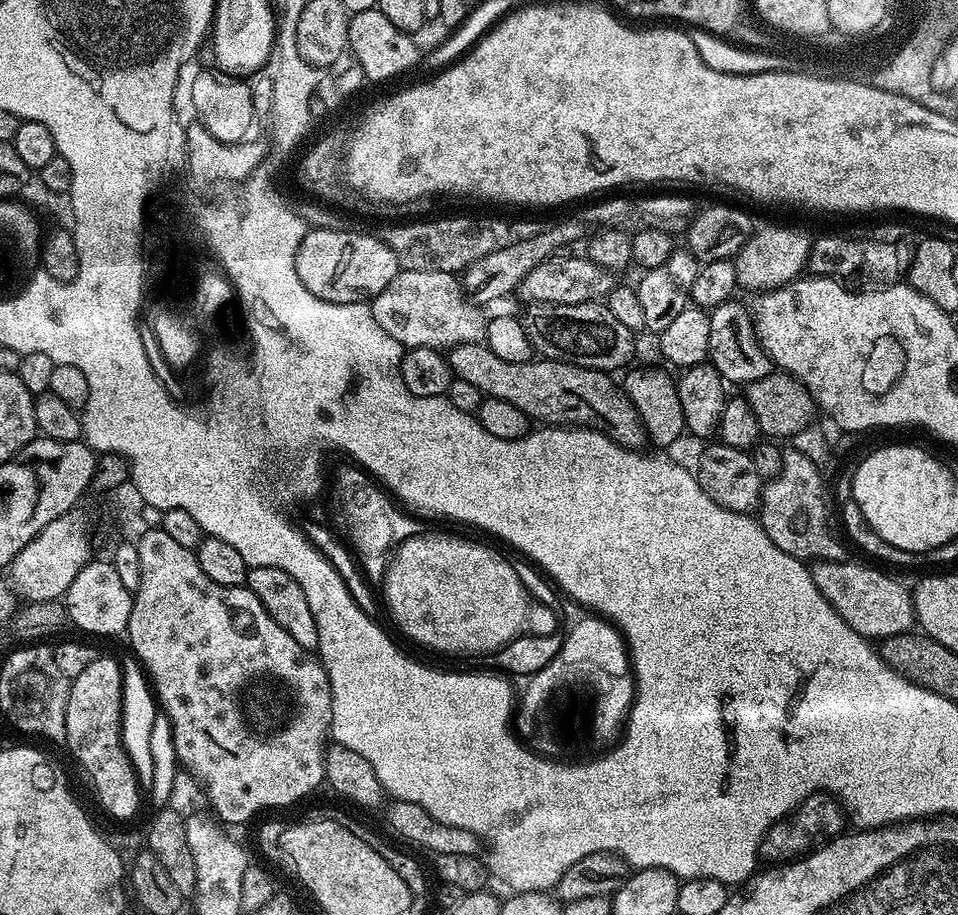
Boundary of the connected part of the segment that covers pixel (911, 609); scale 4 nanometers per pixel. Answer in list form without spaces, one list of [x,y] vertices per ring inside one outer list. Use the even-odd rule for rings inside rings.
[[[824,561],[811,565],[814,586],[834,606],[834,610],[857,634],[872,642],[883,642],[890,636],[902,636],[913,627],[916,608],[912,604],[912,592],[899,584],[892,576],[867,568],[864,564],[850,564],[842,561]]]

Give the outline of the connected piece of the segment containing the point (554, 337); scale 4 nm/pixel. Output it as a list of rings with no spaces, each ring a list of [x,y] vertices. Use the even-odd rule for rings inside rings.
[[[589,302],[586,304],[538,304],[531,309],[533,312],[528,317],[523,317],[522,323],[526,334],[528,335],[528,341],[532,344],[532,351],[537,357],[545,360],[561,360],[567,364],[576,364],[580,368],[597,368],[599,372],[607,372],[609,374],[615,373],[615,368],[620,368],[628,359],[632,356],[632,340],[634,340],[634,334],[626,326],[622,326],[622,322],[618,322],[618,318],[614,318],[614,314],[610,314],[610,310],[603,303]]]

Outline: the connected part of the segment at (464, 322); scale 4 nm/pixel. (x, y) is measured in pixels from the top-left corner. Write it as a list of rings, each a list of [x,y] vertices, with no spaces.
[[[401,271],[377,296],[372,297],[370,307],[378,326],[390,334],[405,349],[434,348],[447,350],[456,344],[474,344],[484,340],[486,316],[481,309],[462,299],[458,280],[451,272],[405,272]]]

